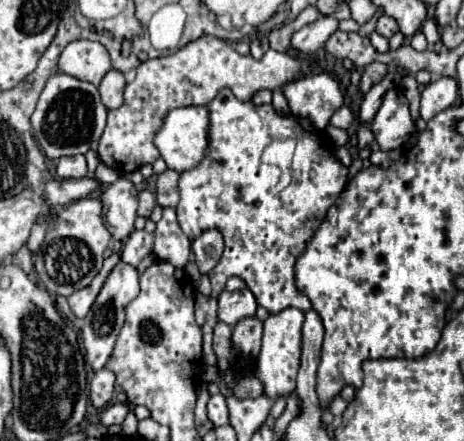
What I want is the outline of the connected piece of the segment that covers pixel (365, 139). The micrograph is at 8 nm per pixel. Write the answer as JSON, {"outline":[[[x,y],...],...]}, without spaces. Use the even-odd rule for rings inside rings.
{"outline":[[[362,124],[358,128],[358,146],[366,148],[366,146],[372,146],[372,144],[374,144],[374,134],[370,130],[370,124]]]}

